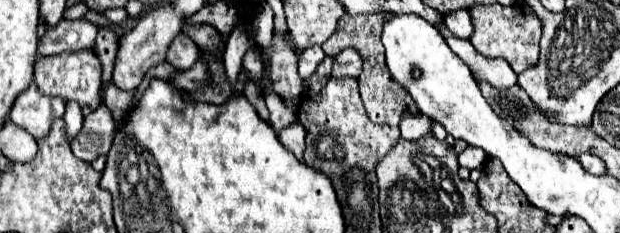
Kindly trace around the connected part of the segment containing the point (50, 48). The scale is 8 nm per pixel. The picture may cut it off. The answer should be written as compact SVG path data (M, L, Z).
M63 19L57 27L47 27L43 39L39 39L39 55L59 55L63 51L91 49L95 43L97 27L87 19L69 21Z

